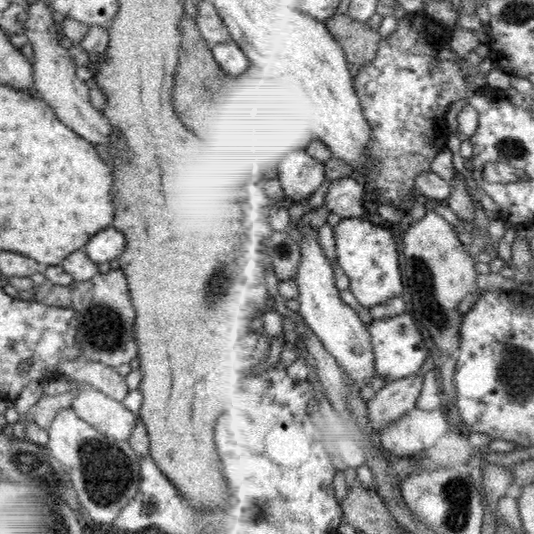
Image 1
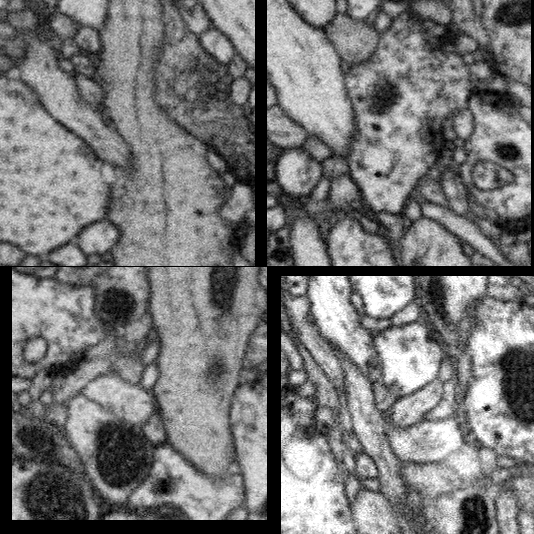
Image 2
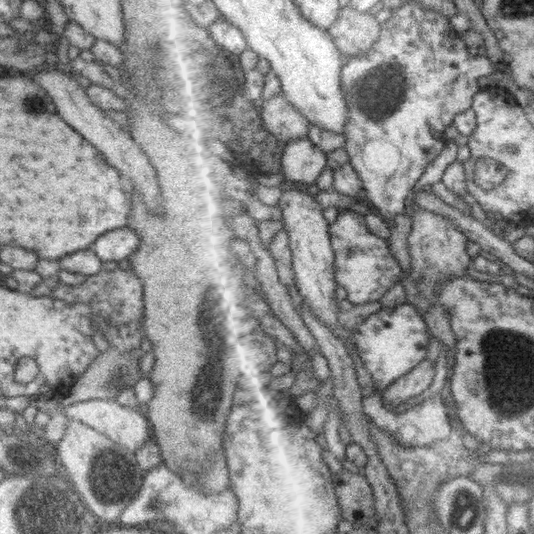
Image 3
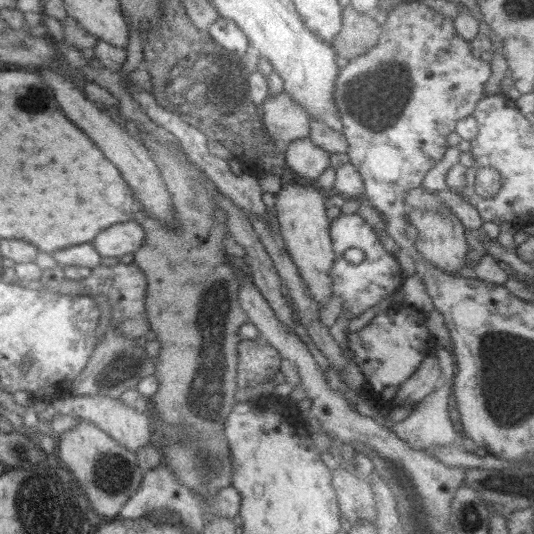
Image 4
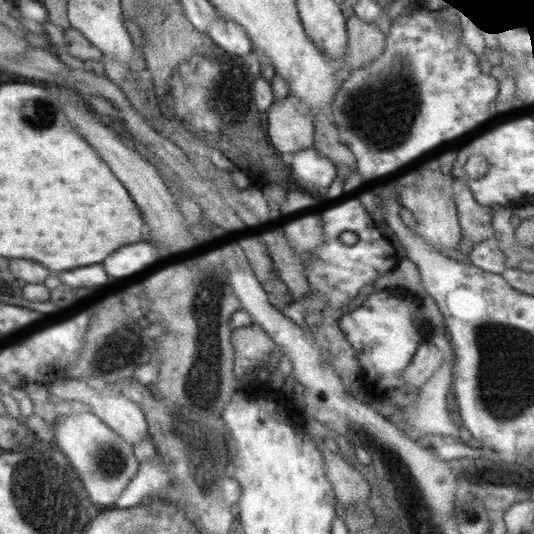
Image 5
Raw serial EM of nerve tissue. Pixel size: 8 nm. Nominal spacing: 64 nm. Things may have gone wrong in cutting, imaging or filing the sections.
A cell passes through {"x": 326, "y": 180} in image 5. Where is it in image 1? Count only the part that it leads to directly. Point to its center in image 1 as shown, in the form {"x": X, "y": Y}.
{"x": 300, "y": 175}

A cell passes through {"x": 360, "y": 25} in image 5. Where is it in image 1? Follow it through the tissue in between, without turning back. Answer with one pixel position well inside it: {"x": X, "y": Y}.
{"x": 360, "y": 44}

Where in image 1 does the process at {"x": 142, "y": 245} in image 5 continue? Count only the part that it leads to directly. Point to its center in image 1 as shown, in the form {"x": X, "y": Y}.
{"x": 107, "y": 245}

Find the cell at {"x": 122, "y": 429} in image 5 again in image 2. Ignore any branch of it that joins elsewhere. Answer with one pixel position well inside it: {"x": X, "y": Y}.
{"x": 130, "y": 401}

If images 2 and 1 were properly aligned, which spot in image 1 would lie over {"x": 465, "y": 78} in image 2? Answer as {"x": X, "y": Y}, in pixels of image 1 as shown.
{"x": 469, "y": 74}

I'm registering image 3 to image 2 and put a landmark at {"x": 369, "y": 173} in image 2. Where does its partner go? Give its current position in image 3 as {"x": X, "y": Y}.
{"x": 371, "y": 170}

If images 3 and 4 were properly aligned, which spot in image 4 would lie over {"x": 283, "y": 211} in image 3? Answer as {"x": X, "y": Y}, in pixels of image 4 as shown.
{"x": 284, "y": 216}

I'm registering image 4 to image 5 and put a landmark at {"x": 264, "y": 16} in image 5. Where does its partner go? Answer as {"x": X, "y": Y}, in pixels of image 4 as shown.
{"x": 262, "y": 10}

